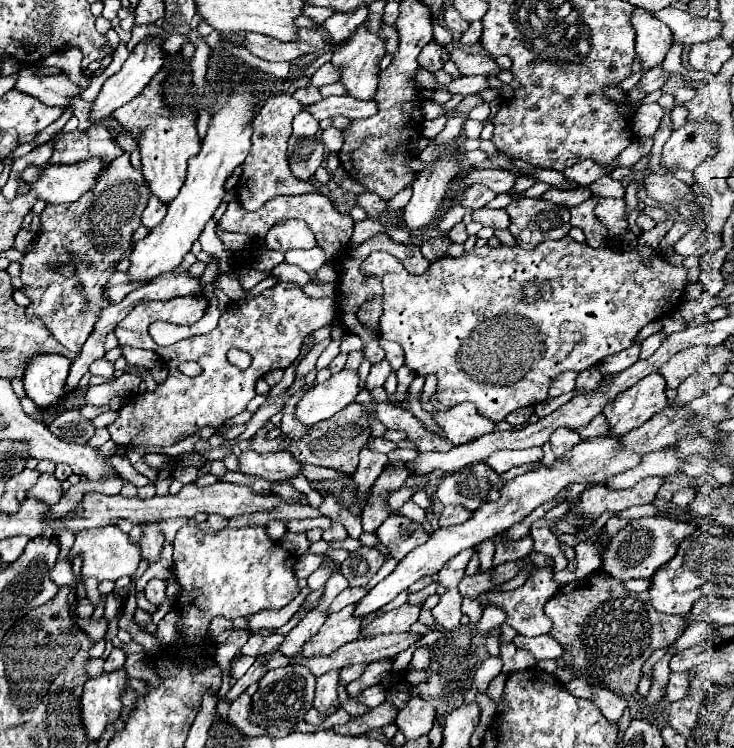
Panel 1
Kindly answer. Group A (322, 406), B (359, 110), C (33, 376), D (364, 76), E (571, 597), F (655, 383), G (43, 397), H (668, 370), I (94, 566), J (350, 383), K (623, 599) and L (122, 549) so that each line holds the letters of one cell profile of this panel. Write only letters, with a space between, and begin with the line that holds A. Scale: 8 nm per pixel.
A J
B
C G
D
E K
F
H
I L

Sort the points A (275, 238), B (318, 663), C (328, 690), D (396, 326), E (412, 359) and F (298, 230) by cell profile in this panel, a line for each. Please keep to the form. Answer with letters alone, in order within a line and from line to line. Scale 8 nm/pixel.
A F
B
C
D E

